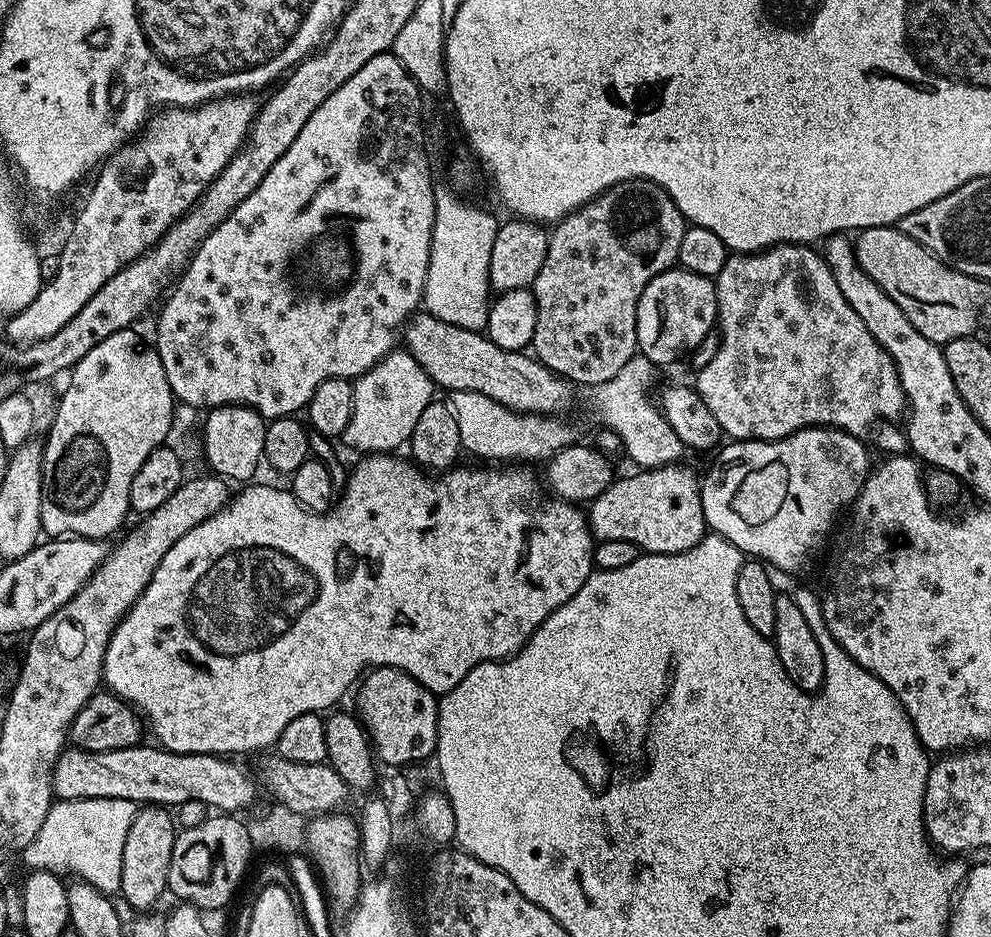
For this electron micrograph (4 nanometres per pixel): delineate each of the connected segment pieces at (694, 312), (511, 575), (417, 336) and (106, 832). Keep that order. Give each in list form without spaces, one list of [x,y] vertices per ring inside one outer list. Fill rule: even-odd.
[[[673,266],[667,272],[658,274],[642,290],[642,298],[638,302],[636,347],[639,355],[644,356],[651,364],[657,366],[672,364],[679,356],[687,357],[692,349],[698,347],[717,327],[717,310],[716,286],[709,277],[687,272],[679,266]]]
[[[400,454],[365,455],[363,457],[365,460],[358,461],[356,469],[351,469],[347,473],[347,480],[343,491],[339,493],[338,499],[333,503],[331,509],[326,512],[312,512],[309,508],[302,507],[287,487],[275,488],[272,484],[249,483],[247,486],[241,487],[244,489],[237,496],[235,493],[229,499],[228,507],[223,508],[218,514],[206,518],[206,522],[194,526],[194,530],[182,534],[182,538],[178,538],[178,542],[174,542],[174,546],[170,546],[170,550],[166,550],[162,562],[158,562],[158,566],[154,570],[148,585],[142,590],[139,598],[132,603],[128,612],[121,617],[120,623],[117,624],[116,629],[112,632],[112,637],[108,639],[108,648],[104,651],[104,664],[102,667],[102,680],[106,685],[107,691],[117,696],[119,700],[123,700],[125,704],[130,704],[136,709],[137,713],[146,721],[147,727],[148,724],[152,727],[152,732],[156,735],[155,743],[159,747],[167,748],[170,752],[185,752],[186,754],[263,753],[275,745],[276,741],[280,739],[282,730],[286,730],[286,726],[290,722],[294,722],[294,718],[298,718],[298,714],[310,714],[311,712],[324,714],[329,710],[335,709],[339,705],[336,703],[347,694],[348,687],[350,687],[350,692],[353,685],[361,679],[362,673],[365,670],[374,668],[397,668],[403,672],[408,672],[410,678],[414,678],[422,686],[426,686],[426,690],[430,690],[433,696],[437,698],[442,697],[450,690],[454,690],[454,686],[458,686],[458,682],[462,682],[462,678],[466,678],[466,674],[470,674],[470,670],[474,670],[474,666],[485,664],[488,660],[507,660],[509,656],[515,656],[523,644],[534,634],[534,630],[538,630],[538,626],[542,626],[542,622],[546,622],[546,618],[550,614],[554,614],[554,610],[558,610],[558,606],[562,606],[567,600],[574,598],[574,594],[584,585],[588,575],[594,571],[594,561],[592,558],[594,537],[587,515],[583,511],[580,513],[576,509],[579,507],[575,503],[549,494],[542,487],[542,484],[542,489],[540,489],[540,484],[536,481],[535,474],[527,472],[524,469],[527,467],[480,466],[484,468],[460,468],[461,466],[453,466],[443,474],[426,474],[425,469],[417,466],[411,459],[405,458],[403,460],[398,455]]]
[[[423,310],[417,311],[404,325],[402,344],[421,364],[437,389],[448,388],[449,393],[486,394],[486,398],[494,398],[494,402],[516,412],[537,412],[541,416],[562,414],[572,402],[573,385],[527,351],[502,350],[502,346],[494,346],[483,331],[475,332],[442,322],[442,318]]]
[[[126,798],[57,799],[50,806],[42,826],[38,826],[34,840],[30,842],[28,848],[24,849],[22,859],[29,864],[27,866],[29,869],[57,874],[73,872],[71,875],[75,879],[85,880],[87,884],[94,886],[99,892],[119,893],[122,882],[122,846],[126,846],[126,830],[130,830],[130,822],[136,817],[137,811],[137,801]]]

